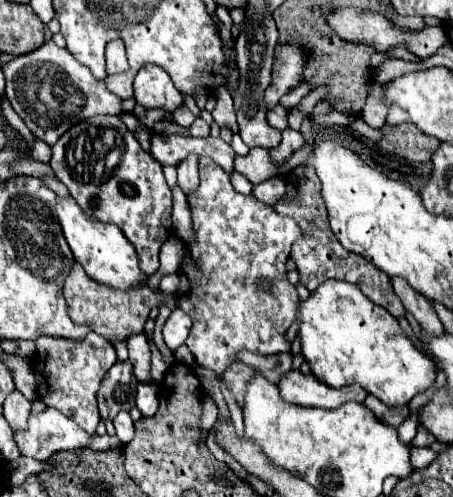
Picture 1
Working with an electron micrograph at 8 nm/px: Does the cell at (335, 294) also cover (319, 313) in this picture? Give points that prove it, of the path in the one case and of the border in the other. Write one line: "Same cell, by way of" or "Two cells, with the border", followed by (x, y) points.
Same cell, by way of (323, 303)

